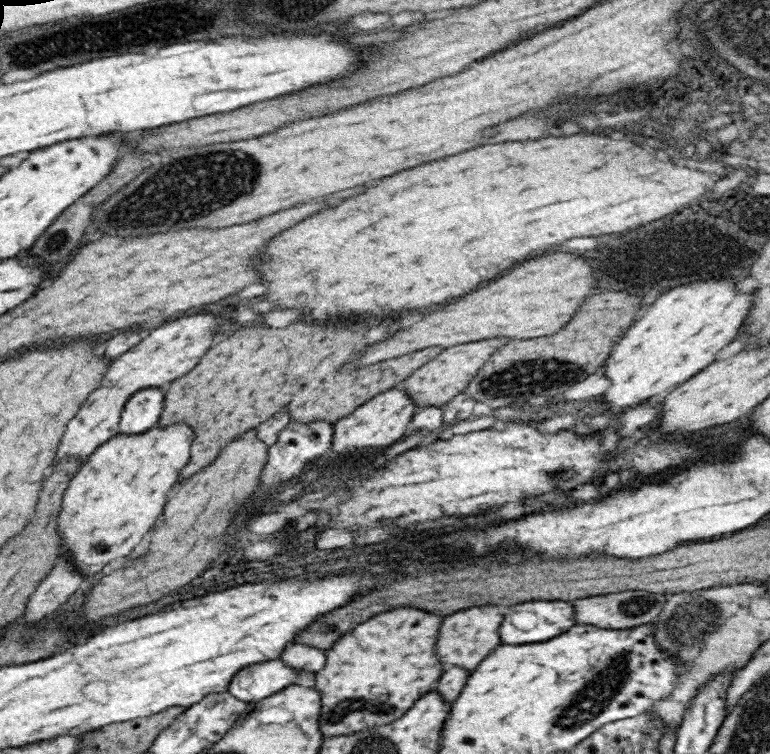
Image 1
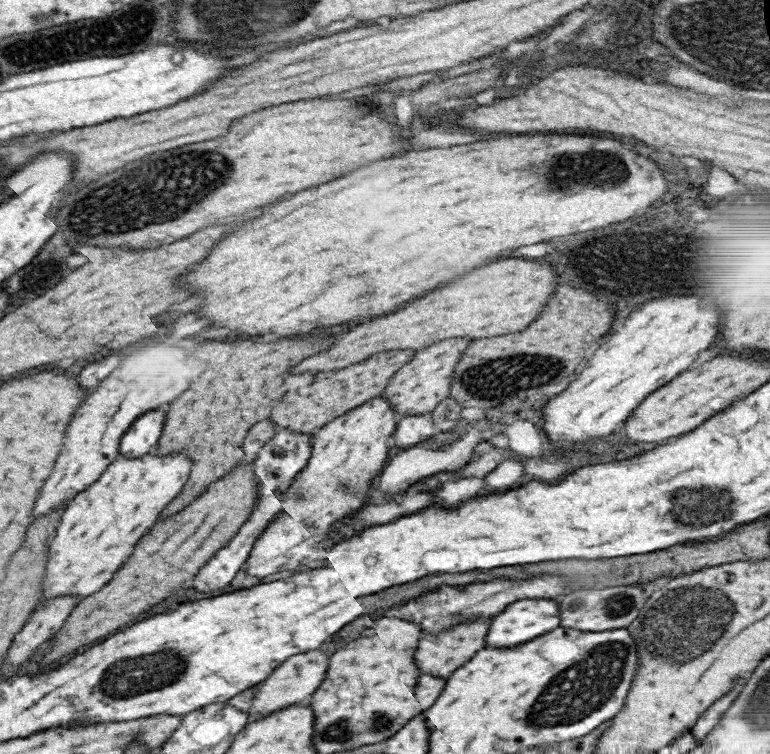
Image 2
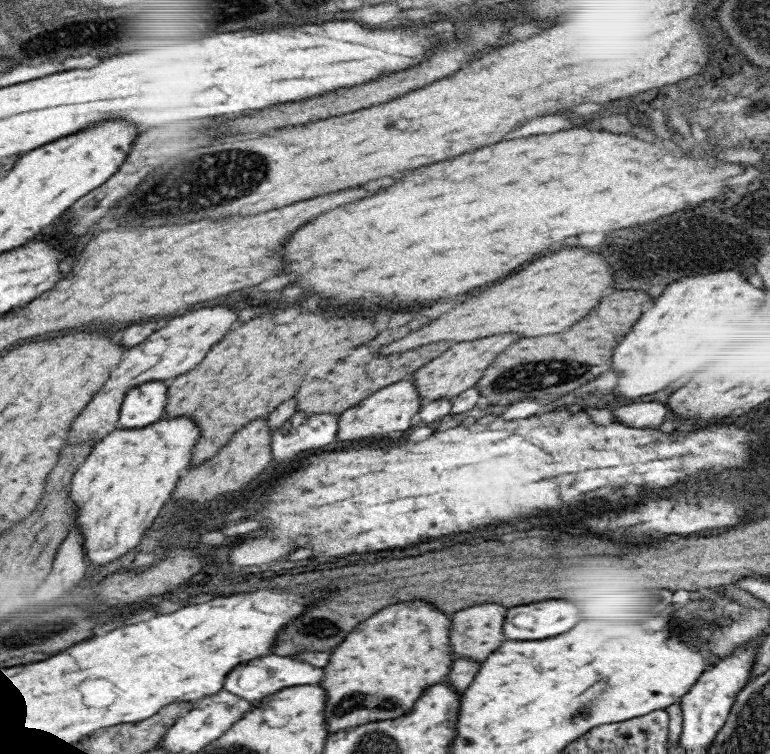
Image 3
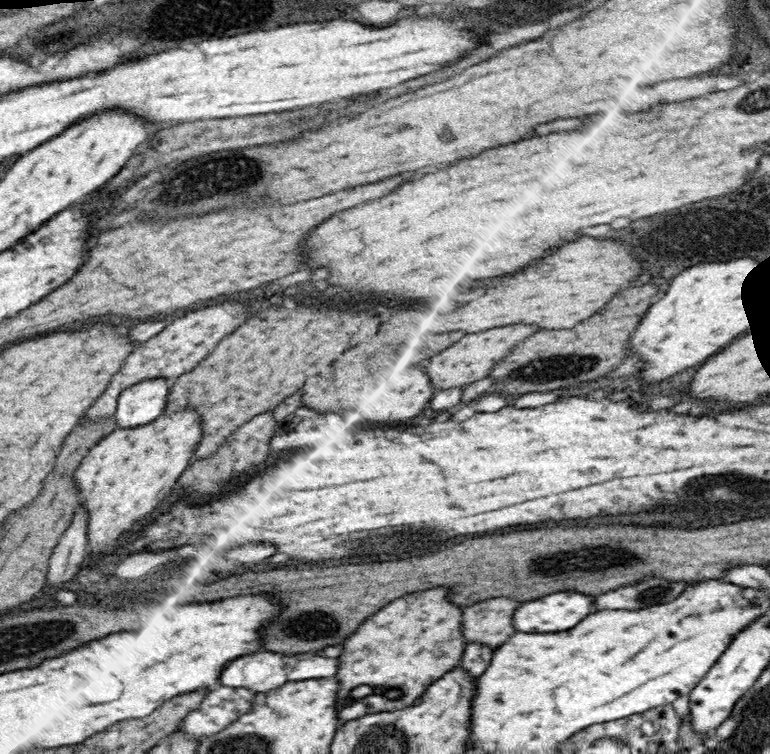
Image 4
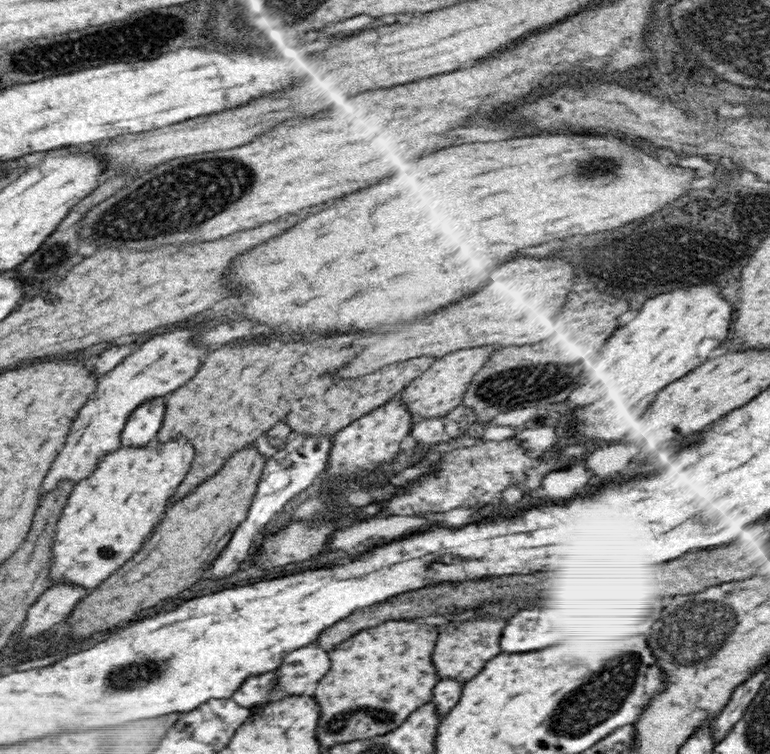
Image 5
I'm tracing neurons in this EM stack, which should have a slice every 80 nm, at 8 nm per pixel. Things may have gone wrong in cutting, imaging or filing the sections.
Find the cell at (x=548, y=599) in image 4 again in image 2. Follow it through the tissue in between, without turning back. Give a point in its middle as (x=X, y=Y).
(x=525, y=620)

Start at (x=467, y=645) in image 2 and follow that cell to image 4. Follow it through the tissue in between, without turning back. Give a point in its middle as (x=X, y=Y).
(x=490, y=622)

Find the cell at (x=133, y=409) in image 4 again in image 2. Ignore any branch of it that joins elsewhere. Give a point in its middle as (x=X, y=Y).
(x=144, y=432)

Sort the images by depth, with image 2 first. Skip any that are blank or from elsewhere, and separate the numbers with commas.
2, 5, 1, 3, 4

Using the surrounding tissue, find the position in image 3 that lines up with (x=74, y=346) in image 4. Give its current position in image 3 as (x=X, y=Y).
(x=78, y=341)

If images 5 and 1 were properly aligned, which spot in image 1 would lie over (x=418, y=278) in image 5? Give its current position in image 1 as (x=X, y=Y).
(x=414, y=274)

